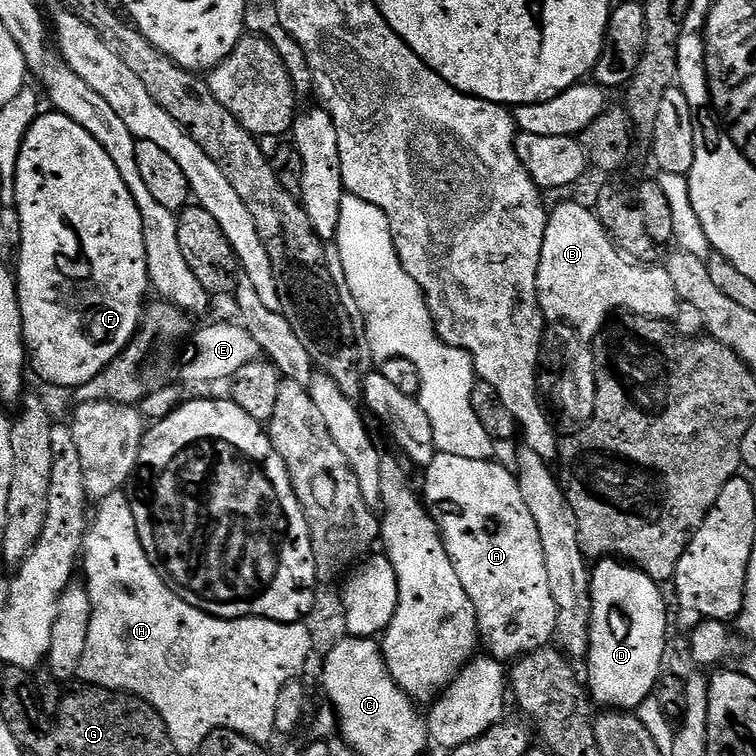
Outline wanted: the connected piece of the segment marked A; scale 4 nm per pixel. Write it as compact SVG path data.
M437 452L436 457L423 469L422 499L436 521L440 537L444 539L446 550L454 562L454 570L458 570L458 578L466 594L470 594L470 602L474 602L476 630L483 651L493 660L512 662L553 643L556 607L554 594L550 594L546 554L542 554L538 526L534 526L534 517L522 498L522 490L518 490L515 475L496 463L495 459L458 458L454 454Z

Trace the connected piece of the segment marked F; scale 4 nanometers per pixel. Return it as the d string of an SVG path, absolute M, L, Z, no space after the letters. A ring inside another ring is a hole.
M55 110L45 111L36 117L30 126L26 138L22 142L22 150L18 154L18 174L16 175L16 209L22 218L22 246L20 262L15 265L16 293L22 310L22 326L24 327L24 346L28 349L31 371L36 371L48 384L56 388L75 390L88 384L108 369L119 358L124 347L132 341L141 323L142 313L146 308L144 295L150 292L148 263L146 262L146 238L138 206L126 186L122 182L122 174L118 174L118 166L110 159L110 154L102 150L102 146L78 122L66 118Z

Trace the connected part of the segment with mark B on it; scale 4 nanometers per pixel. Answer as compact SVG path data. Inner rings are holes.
M560 204L548 212L538 266L538 302L545 321L561 320L585 341L592 342L617 310L671 321L681 298L674 290L674 281L670 279L667 267L629 260L609 238L608 231L591 207Z

